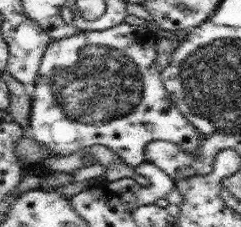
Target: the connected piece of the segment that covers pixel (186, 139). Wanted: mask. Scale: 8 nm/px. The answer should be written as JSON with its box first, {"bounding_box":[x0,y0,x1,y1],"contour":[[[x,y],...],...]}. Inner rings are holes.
{"bounding_box":[27,22,200,168],"contour":[[[122,22],[110,29],[80,30],[70,37],[50,40],[44,52],[38,77],[31,86],[32,107],[27,136],[38,140],[48,157],[77,155],[86,152],[91,145],[106,145],[116,155],[135,168],[145,161],[146,145],[154,140],[176,143],[190,156],[198,156],[200,141],[198,131],[182,115],[170,93],[164,88],[160,77],[161,69],[156,59],[158,37],[155,29],[130,25]]]}

